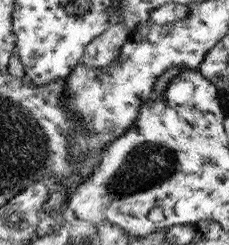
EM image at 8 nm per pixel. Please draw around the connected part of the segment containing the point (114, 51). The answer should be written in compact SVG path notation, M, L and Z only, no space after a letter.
M112 22L109 24L107 31L88 44L81 64L93 68L109 66L113 60L116 60L128 32L128 28L123 23Z

